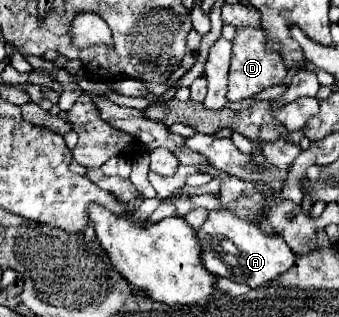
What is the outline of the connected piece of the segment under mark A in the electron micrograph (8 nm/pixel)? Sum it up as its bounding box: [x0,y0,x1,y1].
[196,206,294,288]

